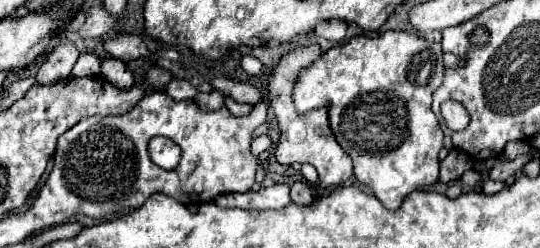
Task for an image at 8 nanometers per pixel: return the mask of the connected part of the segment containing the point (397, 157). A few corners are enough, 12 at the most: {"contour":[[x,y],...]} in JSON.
{"contour":[[356,35],[302,69],[386,209],[438,181],[442,45]]}

